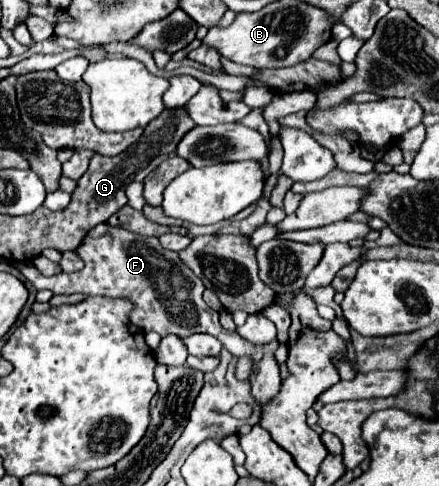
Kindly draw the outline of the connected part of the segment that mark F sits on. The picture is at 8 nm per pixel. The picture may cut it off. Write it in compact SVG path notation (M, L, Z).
M99 224L97 228L93 228L89 232L89 236L81 242L81 248L75 248L75 254L83 260L83 270L73 272L73 274L57 274L57 276L43 276L39 274L39 270L35 266L30 266L27 262L20 262L19 272L37 288L49 288L53 294L85 294L85 296L105 296L105 298L127 298L133 304L133 312L129 314L129 320L141 328L141 330L153 330L159 336L167 336L167 334L175 334L179 338L187 338L189 334L195 332L205 332L215 336L217 340L221 340L221 344L233 354L233 356L251 356L255 362L255 370L251 376L251 390L253 396L261 402L267 404L281 388L281 376L279 376L279 364L275 364L273 360L273 352L277 350L277 340L267 344L267 346L253 346L249 342L245 342L237 332L229 332L225 328L221 328L219 324L219 314L215 310L211 310L205 302L203 302L203 282L201 278L197 278L193 274L193 270L183 264L183 260L179 260L177 252L165 250L159 244L159 238L149 238L149 236L141 236L135 232L129 232L125 228L113 228L109 224Z

